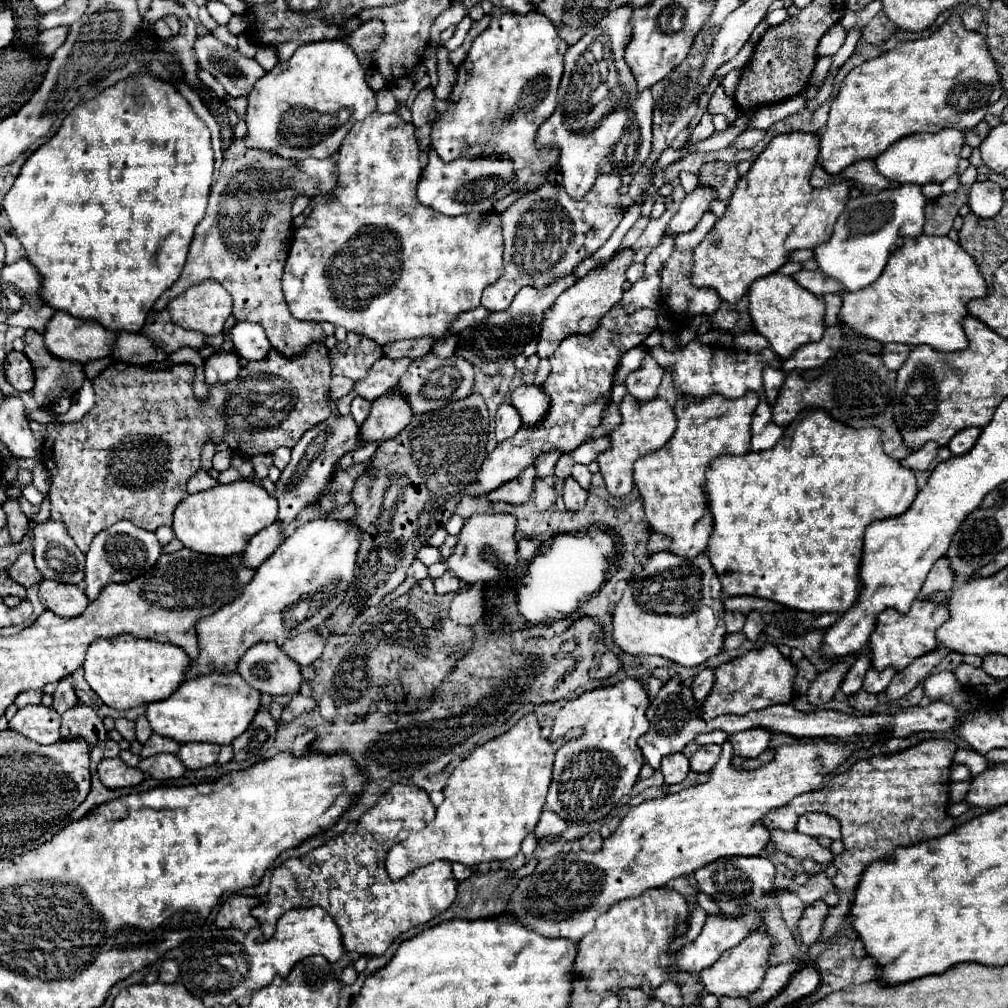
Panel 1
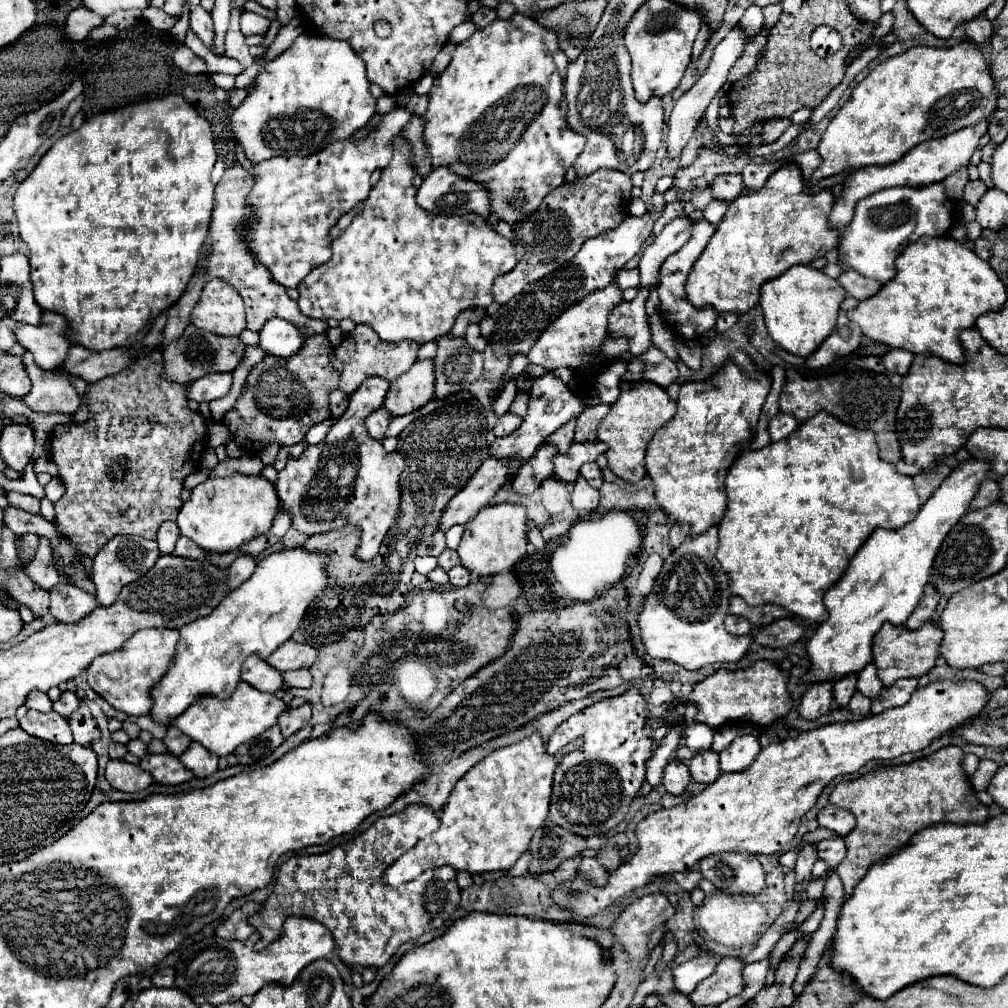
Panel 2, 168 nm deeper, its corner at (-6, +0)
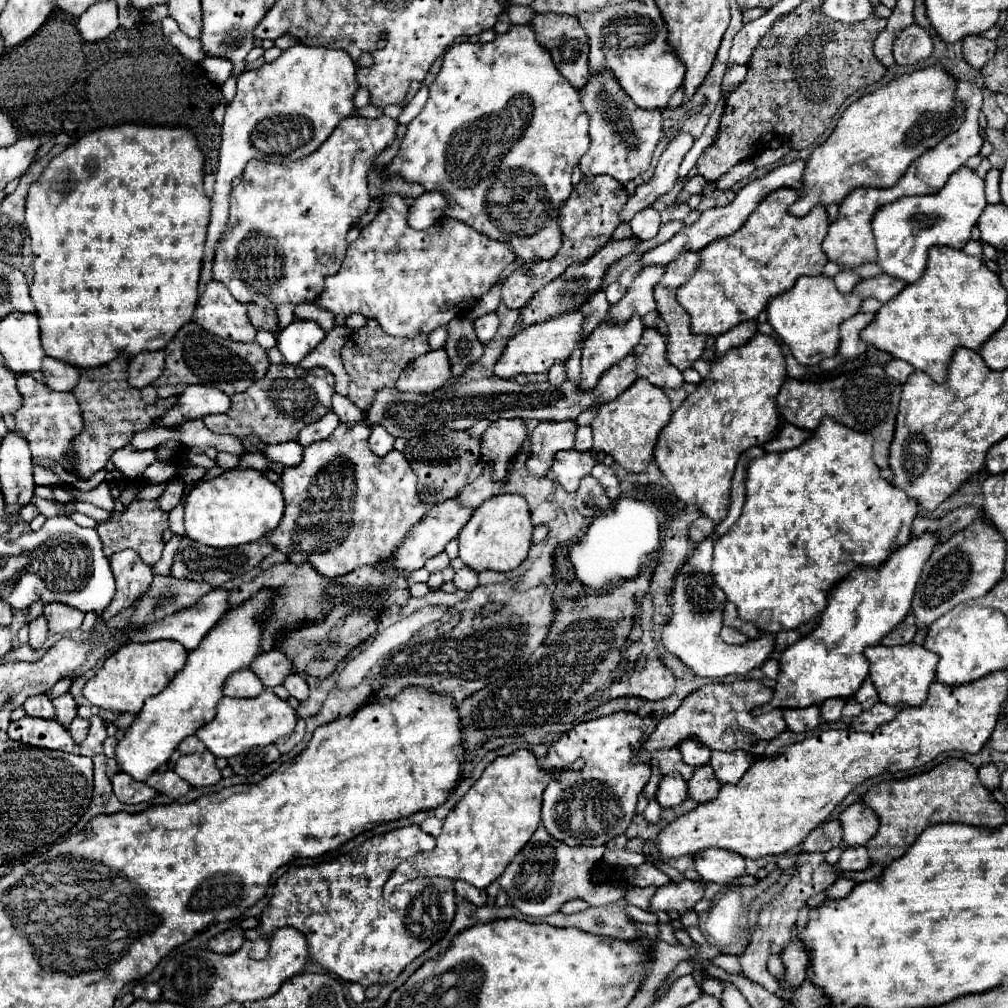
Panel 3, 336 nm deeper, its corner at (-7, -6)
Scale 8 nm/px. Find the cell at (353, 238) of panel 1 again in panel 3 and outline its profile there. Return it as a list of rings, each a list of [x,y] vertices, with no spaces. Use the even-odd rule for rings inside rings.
[[[384,195],[384,209],[380,215],[362,229],[360,237],[348,245],[346,259],[338,271],[326,279],[326,291],[314,301],[316,305],[332,311],[334,315],[362,313],[366,319],[378,319],[380,327],[392,337],[410,337],[418,331],[432,333],[440,325],[464,315],[468,307],[490,291],[504,269],[514,261],[514,251],[506,243],[488,239],[462,221],[442,219],[426,231],[414,231],[406,223],[406,201],[400,195]]]

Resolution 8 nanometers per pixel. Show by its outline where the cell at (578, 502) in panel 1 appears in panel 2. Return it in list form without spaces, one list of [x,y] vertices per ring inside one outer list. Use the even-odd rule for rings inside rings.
[[[579,477],[573,485],[573,495],[571,495],[573,507],[577,511],[595,511],[599,505],[599,491],[593,489],[585,477]]]

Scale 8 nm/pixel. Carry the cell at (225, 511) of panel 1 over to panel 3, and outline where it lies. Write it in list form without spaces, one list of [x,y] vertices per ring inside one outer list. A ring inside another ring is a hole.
[[[230,469],[210,481],[198,483],[184,501],[186,537],[210,547],[236,547],[254,543],[278,527],[284,513],[284,497],[278,485],[256,469]]]

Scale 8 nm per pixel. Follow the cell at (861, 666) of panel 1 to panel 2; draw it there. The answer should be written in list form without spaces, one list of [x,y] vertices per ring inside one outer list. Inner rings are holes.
[[[845,675],[843,679],[837,679],[833,685],[833,697],[841,707],[847,707],[847,703],[851,701],[853,693],[857,691],[857,675]]]

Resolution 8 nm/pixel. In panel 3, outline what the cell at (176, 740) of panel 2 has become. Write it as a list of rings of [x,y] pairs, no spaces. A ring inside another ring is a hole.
[[[190,735],[190,737],[186,737],[186,739],[178,745],[178,751],[180,751],[182,755],[186,755],[186,753],[200,753],[200,751],[206,751],[206,745],[202,745],[202,741],[200,741],[196,735]]]

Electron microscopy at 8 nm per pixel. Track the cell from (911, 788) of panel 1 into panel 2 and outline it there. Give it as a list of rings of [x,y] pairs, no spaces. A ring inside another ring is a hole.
[[[947,745],[929,757],[867,773],[859,779],[839,783],[831,791],[829,803],[851,811],[857,821],[855,829],[847,835],[847,855],[835,869],[843,881],[843,899],[849,899],[871,863],[907,845],[917,831],[937,823],[983,823],[989,817],[987,807],[975,799],[975,791],[961,769],[961,759],[963,749]]]

